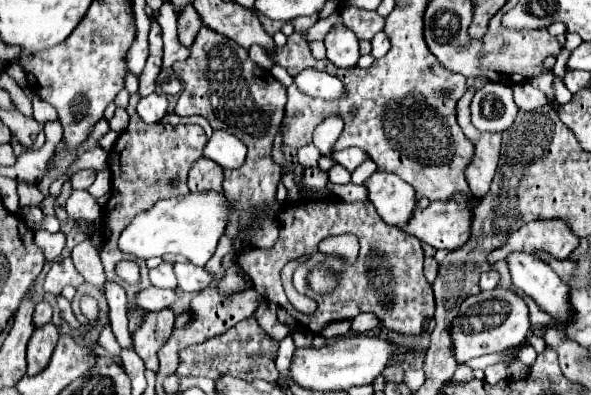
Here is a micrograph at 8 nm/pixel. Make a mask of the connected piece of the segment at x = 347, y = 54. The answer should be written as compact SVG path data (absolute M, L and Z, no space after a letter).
M335 26L325 38L327 60L337 68L353 68L359 60L359 40L345 26Z

